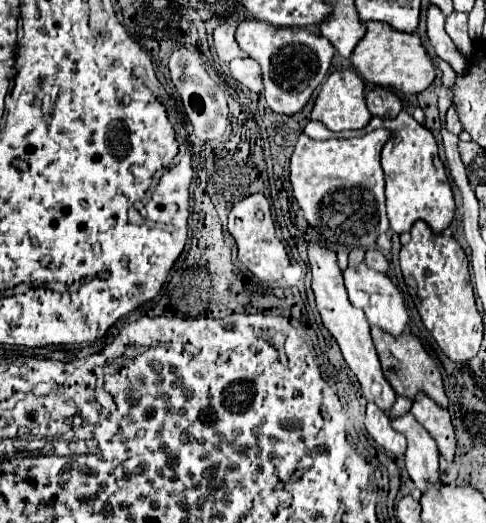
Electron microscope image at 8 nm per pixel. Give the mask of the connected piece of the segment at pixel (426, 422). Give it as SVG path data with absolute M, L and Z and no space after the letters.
M417 394L411 412L413 412L415 420L421 422L421 426L435 438L441 456L447 462L453 462L457 444L455 444L455 432L453 432L449 412L445 408L439 408L437 404L433 404L433 400L427 394Z

